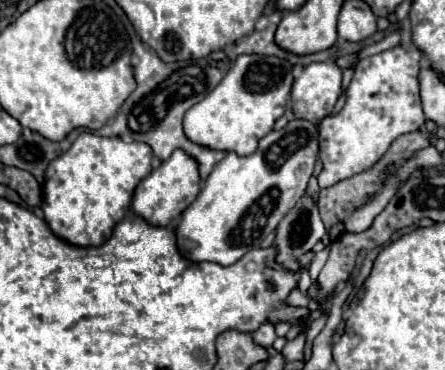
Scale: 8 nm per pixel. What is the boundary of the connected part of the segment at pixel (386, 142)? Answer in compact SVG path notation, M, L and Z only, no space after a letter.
M400 46L360 60L348 86L344 108L320 122L320 158L324 162L324 170L318 176L320 188L368 170L388 150L394 138L414 132L424 124L418 84L420 60L422 54L416 48L404 50Z

